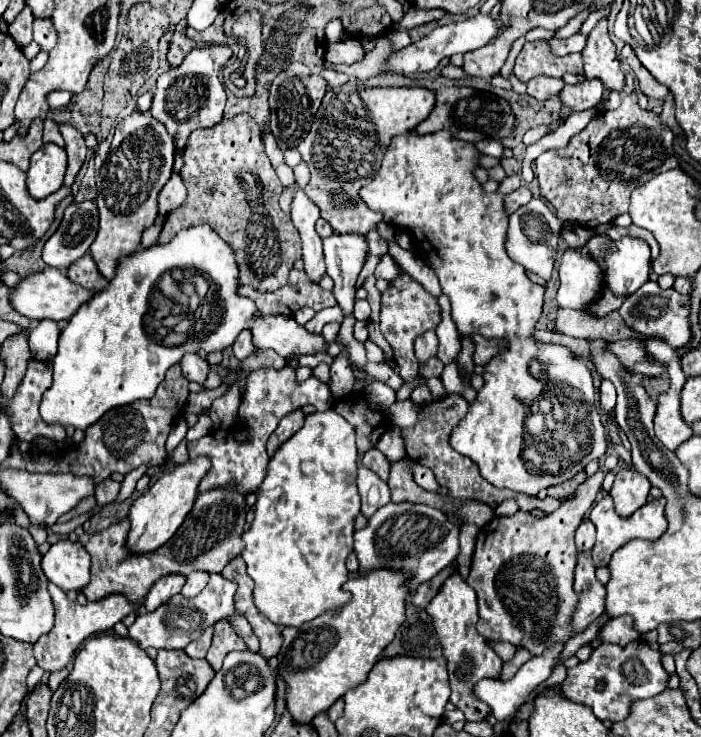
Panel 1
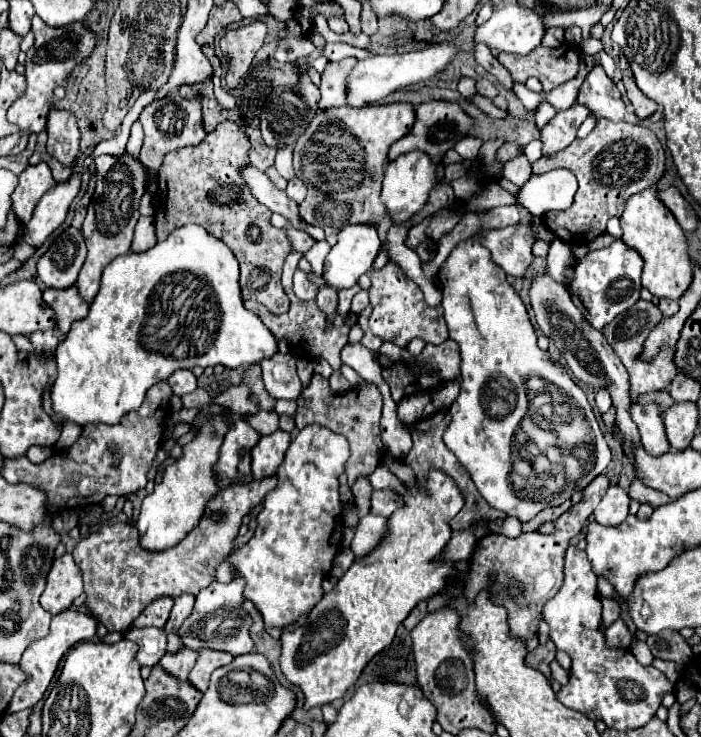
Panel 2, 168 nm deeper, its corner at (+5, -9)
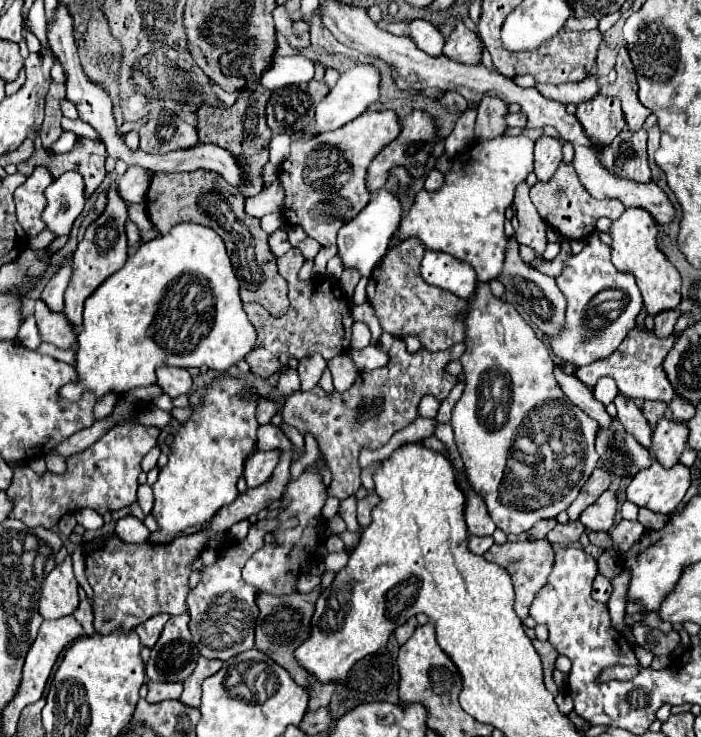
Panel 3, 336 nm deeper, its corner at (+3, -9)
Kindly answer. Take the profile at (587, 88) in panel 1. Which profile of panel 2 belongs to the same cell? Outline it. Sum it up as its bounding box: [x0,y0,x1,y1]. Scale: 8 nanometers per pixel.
[541,103,589,157]

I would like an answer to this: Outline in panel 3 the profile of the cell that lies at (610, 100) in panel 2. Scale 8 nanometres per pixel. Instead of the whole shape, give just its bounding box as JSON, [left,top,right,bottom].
[575,93,625,145]

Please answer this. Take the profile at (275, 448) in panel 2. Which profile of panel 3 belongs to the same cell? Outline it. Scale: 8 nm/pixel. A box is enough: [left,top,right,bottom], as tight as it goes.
[243,449,279,487]

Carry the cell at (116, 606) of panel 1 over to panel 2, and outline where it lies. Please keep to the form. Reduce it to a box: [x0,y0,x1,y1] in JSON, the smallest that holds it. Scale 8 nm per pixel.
[7,609,97,715]

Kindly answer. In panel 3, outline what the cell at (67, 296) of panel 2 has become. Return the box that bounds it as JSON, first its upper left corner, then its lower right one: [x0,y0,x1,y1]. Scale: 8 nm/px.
[35,299,77,349]

